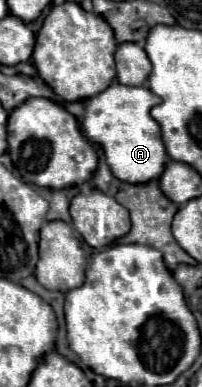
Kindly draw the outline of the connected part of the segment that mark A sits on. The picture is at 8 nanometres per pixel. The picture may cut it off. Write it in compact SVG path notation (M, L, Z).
M111 83L103 93L85 101L83 135L103 147L111 173L125 183L149 183L163 175L167 151L161 139L161 127L151 117L151 109L159 103L161 99L151 89L127 87L121 83Z

